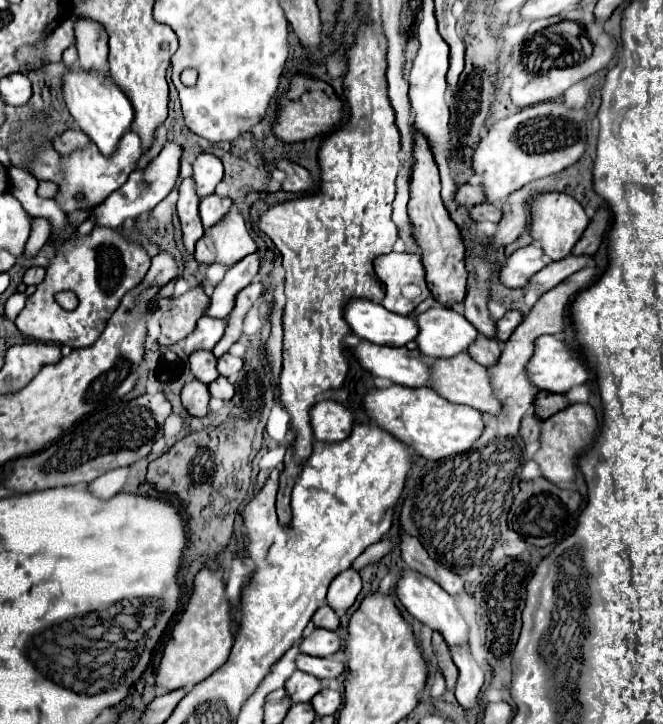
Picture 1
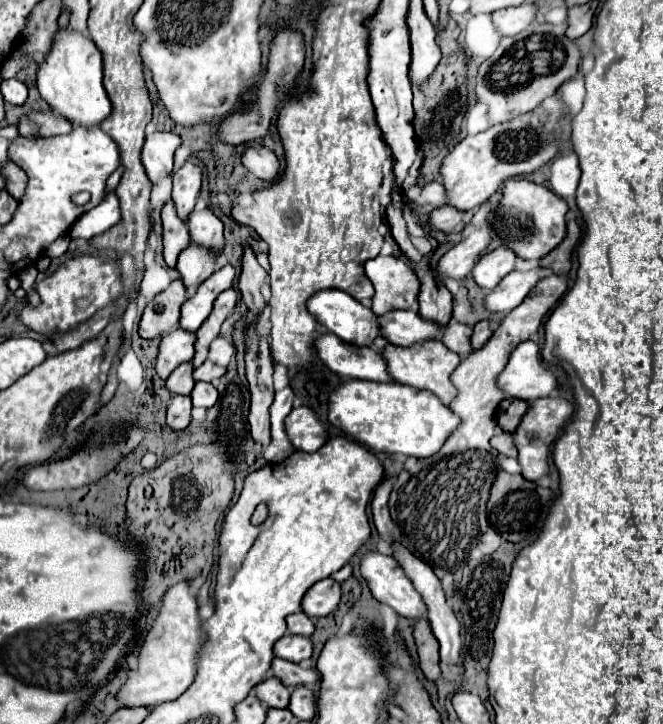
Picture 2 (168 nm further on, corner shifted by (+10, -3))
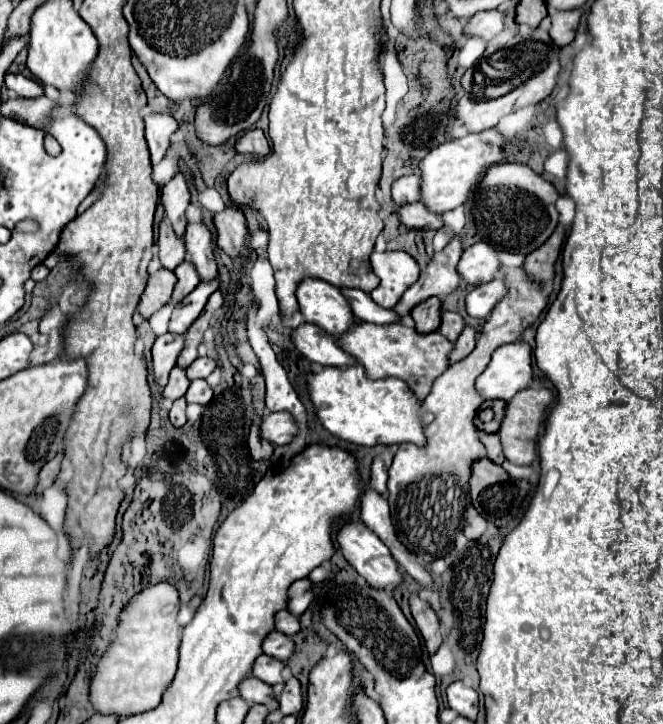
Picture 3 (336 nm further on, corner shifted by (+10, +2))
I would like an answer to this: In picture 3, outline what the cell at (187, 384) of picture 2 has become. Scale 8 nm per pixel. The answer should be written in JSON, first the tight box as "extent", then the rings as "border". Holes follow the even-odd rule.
{"extent":[162,367,190,401],"border":[[[174,367],[174,369],[170,371],[170,379],[168,379],[168,385],[164,387],[162,395],[164,395],[166,399],[172,399],[172,401],[174,401],[174,399],[178,399],[178,397],[182,397],[182,395],[186,393],[188,385],[190,385],[190,381],[186,379],[184,369]]]}

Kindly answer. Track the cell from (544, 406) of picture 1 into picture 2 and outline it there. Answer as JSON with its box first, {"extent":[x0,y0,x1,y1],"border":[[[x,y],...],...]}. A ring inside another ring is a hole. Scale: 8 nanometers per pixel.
{"extent":[498,398,530,432],"border":[[[506,398],[502,402],[502,412],[498,412],[498,424],[502,426],[502,430],[508,432],[516,432],[522,416],[528,412],[530,404],[526,400],[518,400],[518,398]]]}

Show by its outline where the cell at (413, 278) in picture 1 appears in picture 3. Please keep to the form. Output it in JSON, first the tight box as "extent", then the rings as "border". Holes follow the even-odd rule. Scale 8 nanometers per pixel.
{"extent":[370,251,418,309],"border":[[[404,251],[372,253],[372,269],[380,279],[380,285],[370,293],[372,301],[384,309],[392,309],[402,293],[418,281],[418,263]]]}

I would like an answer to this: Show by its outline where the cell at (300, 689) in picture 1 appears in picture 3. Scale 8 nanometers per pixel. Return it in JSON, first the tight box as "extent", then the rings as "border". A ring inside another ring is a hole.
{"extent":[238,677,274,705],"border":[[[246,677],[240,685],[238,685],[240,697],[254,705],[254,703],[262,703],[262,705],[270,705],[274,699],[274,689],[268,683],[262,683],[260,679],[254,677]]]}

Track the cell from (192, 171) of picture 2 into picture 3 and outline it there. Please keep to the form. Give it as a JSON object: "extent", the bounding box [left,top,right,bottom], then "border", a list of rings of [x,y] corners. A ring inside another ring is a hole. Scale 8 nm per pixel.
{"extent":[162,173,190,237],"border":[[[178,173],[170,183],[166,183],[162,187],[162,207],[164,207],[164,215],[166,219],[170,221],[174,233],[178,237],[184,235],[186,231],[186,217],[184,217],[184,211],[190,203],[190,191],[186,187],[186,181],[184,181],[184,175]]]}

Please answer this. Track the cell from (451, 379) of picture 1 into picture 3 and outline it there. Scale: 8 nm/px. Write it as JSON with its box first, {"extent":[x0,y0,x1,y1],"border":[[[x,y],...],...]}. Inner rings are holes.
{"extent":[338,321,452,401],"border":[[[364,321],[354,323],[346,333],[338,337],[338,345],[364,365],[364,371],[370,379],[398,377],[406,381],[406,385],[410,387],[410,391],[418,401],[426,399],[432,381],[446,371],[448,353],[452,351],[452,343],[438,331],[422,335],[416,333],[414,327],[408,327],[404,323],[388,323],[388,325],[376,325]]]}

